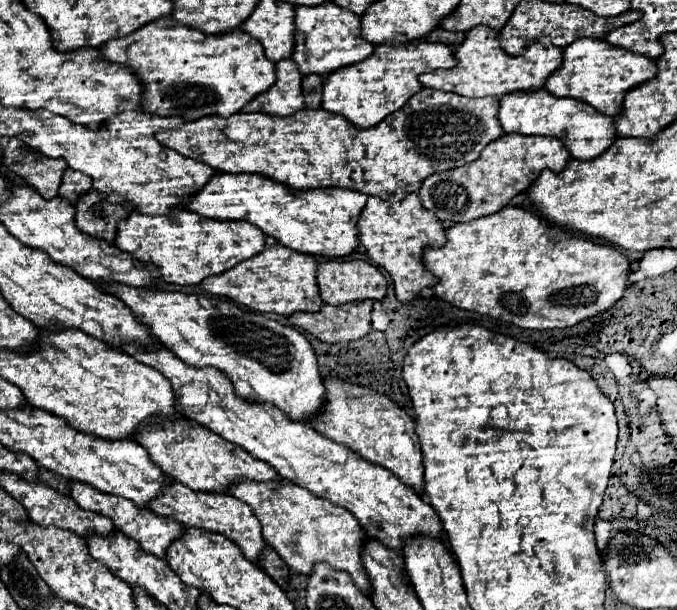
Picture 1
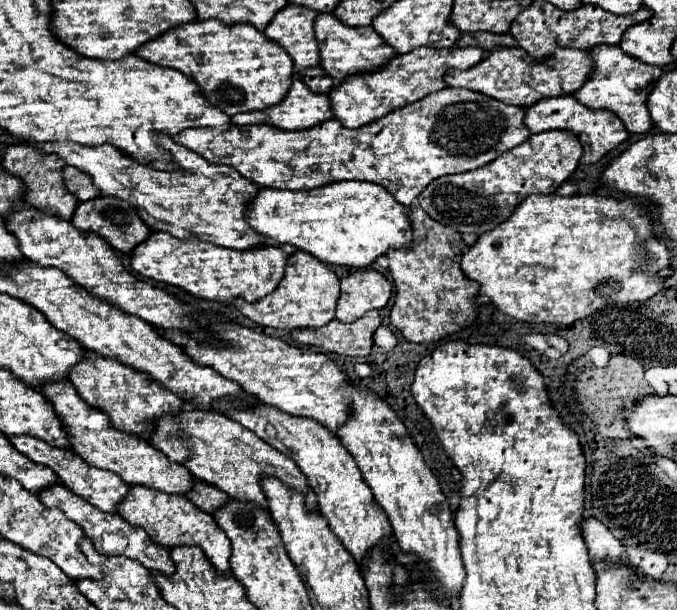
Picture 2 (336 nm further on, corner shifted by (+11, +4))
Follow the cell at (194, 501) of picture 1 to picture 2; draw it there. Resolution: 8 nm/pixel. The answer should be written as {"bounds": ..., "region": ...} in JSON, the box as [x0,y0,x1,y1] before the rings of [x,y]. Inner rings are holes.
{"bounds":[45,382,193,496],"region":[[[71,382],[69,386],[49,386],[49,390],[45,390],[45,398],[55,406],[55,412],[67,428],[69,438],[73,438],[73,450],[77,450],[77,454],[87,464],[115,472],[129,486],[147,486],[179,496],[187,496],[191,492],[193,474],[187,468],[167,460],[167,456],[155,450],[155,446],[149,442],[137,442],[137,438],[129,438],[127,434],[109,430],[109,422],[105,422],[105,416],[97,414],[97,410],[89,410],[89,406],[85,406],[85,402],[77,398]]]}

